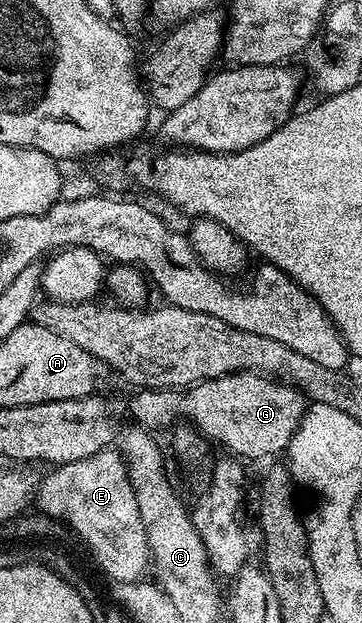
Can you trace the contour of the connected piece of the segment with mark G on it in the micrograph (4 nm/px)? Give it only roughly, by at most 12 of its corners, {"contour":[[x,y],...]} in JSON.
{"contour":[[251,371],[129,404],[146,430],[192,422],[234,457],[284,453],[306,396]]}

